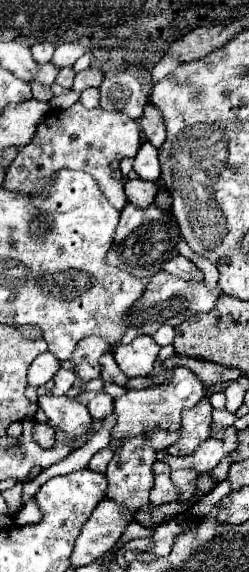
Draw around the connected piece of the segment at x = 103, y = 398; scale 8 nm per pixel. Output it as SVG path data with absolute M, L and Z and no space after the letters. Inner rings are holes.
M82 392L76 396L76 400L88 406L92 418L96 420L104 420L114 410L114 398L106 392Z

